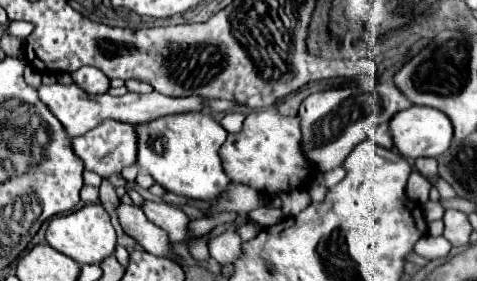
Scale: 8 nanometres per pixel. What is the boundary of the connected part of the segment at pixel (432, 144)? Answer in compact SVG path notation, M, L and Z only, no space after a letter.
M411 106L407 110L397 112L389 122L389 128L391 128L391 138L395 148L405 158L437 158L449 148L453 138L453 126L449 118L443 112L427 106Z

